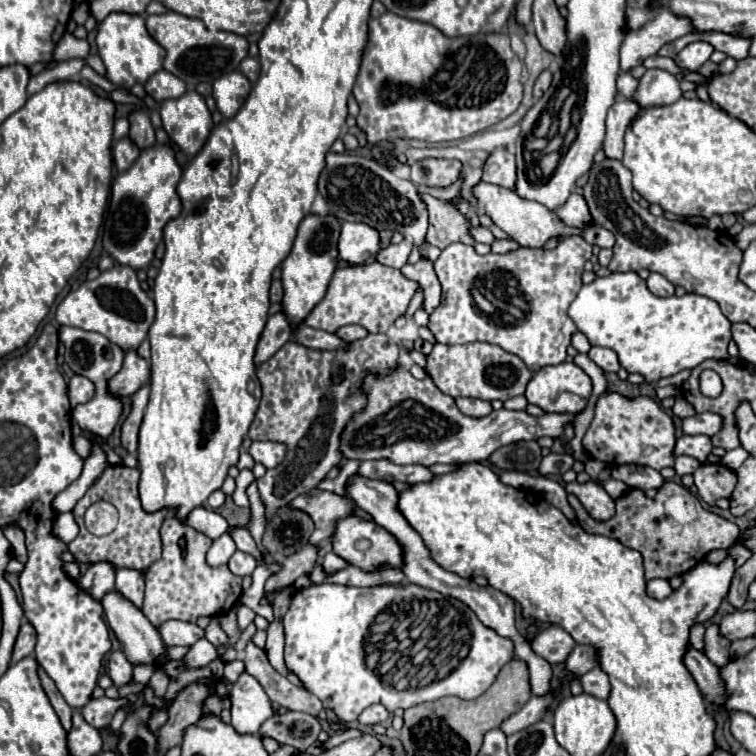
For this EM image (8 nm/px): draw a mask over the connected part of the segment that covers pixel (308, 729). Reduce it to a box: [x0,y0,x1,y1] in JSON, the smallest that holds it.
[260,712,322,752]

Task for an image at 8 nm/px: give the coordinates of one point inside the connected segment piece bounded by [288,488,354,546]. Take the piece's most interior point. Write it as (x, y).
(323, 507)

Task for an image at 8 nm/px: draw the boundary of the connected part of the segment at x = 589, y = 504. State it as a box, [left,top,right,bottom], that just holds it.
[564,480,614,520]

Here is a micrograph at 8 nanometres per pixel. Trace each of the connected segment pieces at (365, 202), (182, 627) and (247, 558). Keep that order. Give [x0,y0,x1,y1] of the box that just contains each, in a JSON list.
[[318,152,428,244],[158,620,204,646],[228,550,258,576]]

